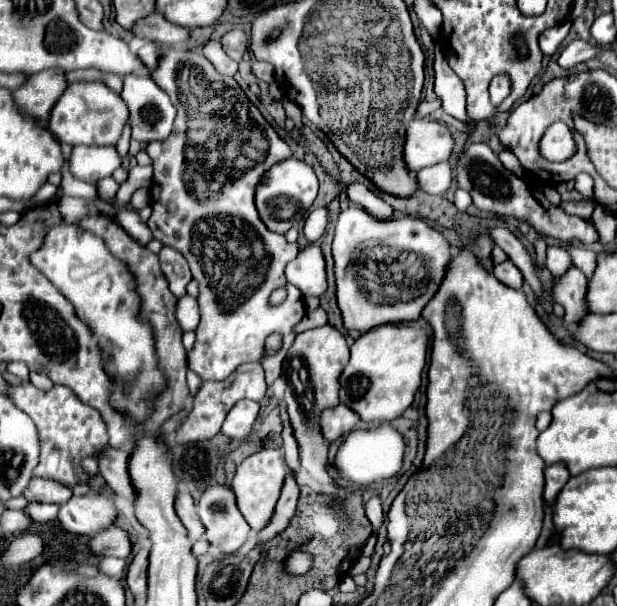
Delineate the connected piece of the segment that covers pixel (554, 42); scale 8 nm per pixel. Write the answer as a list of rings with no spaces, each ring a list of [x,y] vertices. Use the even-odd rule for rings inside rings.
[[[564,20],[540,34],[540,48],[544,54],[554,54],[570,30],[570,20]]]

